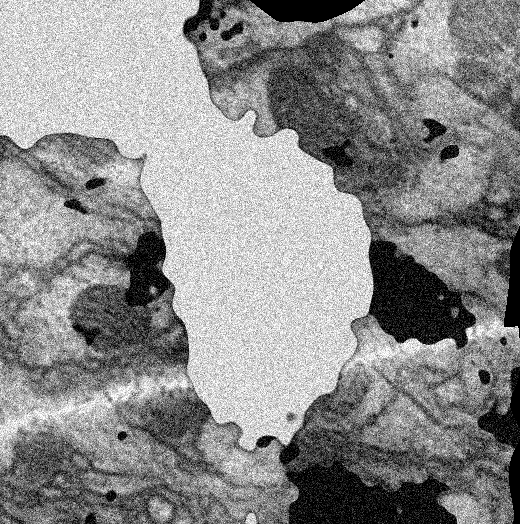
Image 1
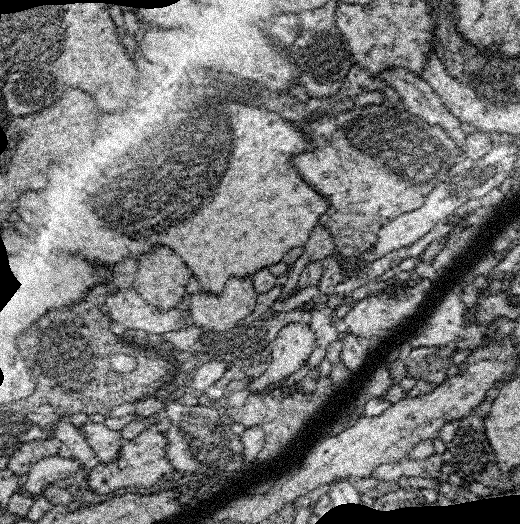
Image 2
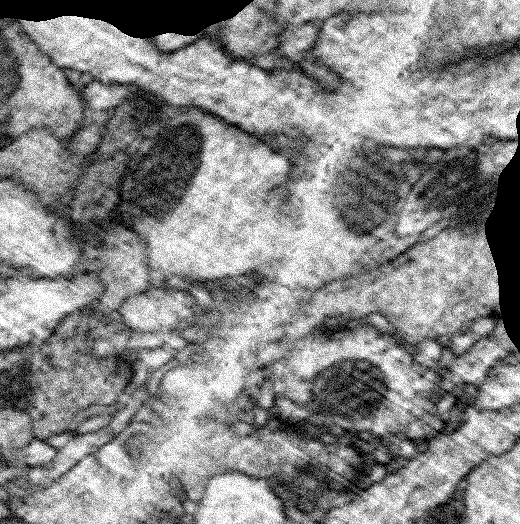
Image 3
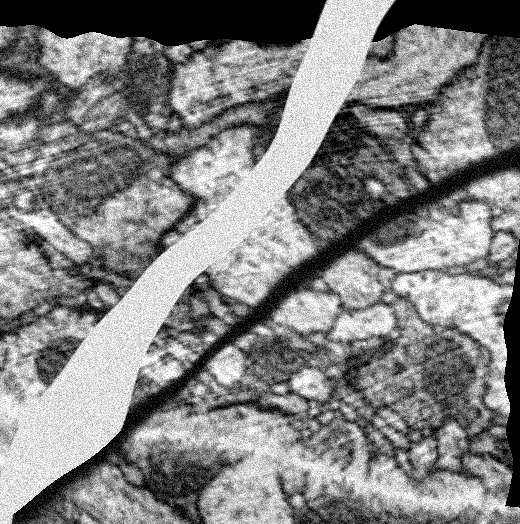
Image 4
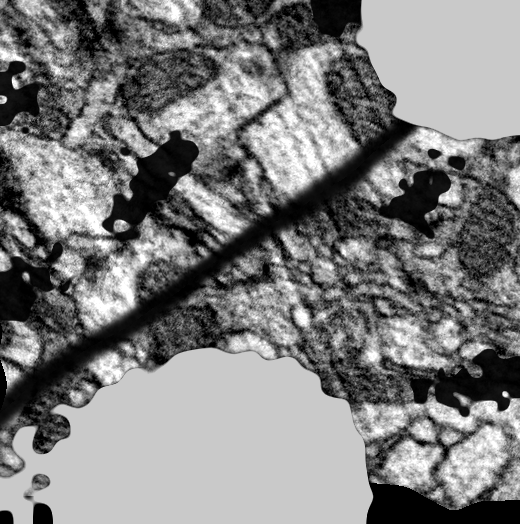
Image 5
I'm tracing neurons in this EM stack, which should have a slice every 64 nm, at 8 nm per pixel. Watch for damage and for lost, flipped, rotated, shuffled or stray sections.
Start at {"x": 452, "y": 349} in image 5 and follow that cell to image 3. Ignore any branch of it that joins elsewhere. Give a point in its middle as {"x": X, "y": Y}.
{"x": 37, "y": 454}

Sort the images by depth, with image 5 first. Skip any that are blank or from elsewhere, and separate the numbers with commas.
5, 2, 4, 1, 3

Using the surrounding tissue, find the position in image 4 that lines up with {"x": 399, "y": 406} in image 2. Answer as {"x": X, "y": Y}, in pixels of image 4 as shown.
{"x": 108, "y": 473}

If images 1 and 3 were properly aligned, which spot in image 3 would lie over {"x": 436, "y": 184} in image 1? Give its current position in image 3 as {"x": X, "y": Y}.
{"x": 34, "y": 241}

